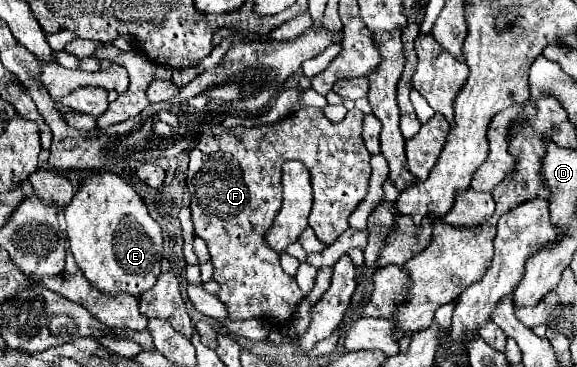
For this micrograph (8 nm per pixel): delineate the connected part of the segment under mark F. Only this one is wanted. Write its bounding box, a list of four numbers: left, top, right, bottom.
[187,107,371,323]

